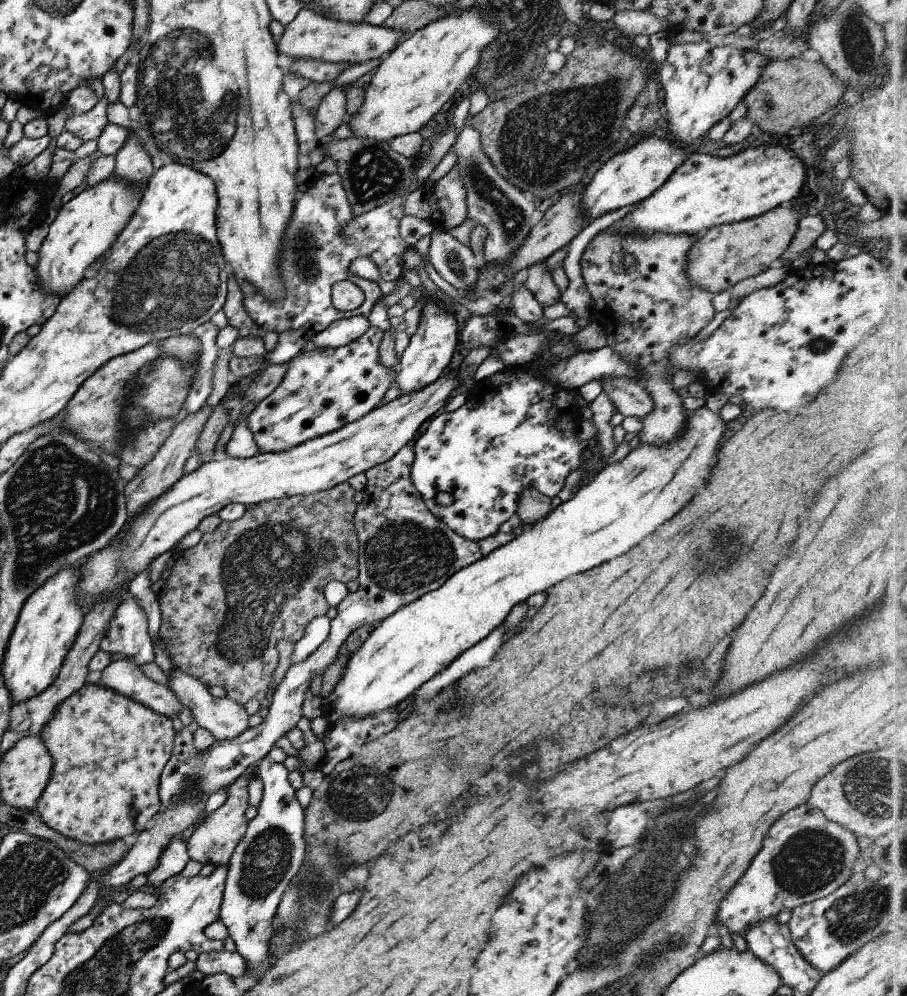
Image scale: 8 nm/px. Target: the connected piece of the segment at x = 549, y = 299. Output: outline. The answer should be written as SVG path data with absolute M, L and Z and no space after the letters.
M542 262L531 264L527 268L527 280L524 286L542 308L560 300L560 292L552 281L551 272Z

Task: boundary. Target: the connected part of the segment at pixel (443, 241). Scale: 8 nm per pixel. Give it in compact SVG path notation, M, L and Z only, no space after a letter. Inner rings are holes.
M435 229L430 236L428 262L439 277L453 286L459 294L469 292L469 288L473 288L477 280L477 272L480 272L478 257L447 231Z

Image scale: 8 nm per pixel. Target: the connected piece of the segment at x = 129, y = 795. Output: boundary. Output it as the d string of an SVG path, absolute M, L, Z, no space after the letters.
M88 683L65 698L51 716L39 734L51 754L53 770L33 809L38 818L67 839L89 846L131 840L145 831L161 810L159 780L173 750L172 720L139 702Z

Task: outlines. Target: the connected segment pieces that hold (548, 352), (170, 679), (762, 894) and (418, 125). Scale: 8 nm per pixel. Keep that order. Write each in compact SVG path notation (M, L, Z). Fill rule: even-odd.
M557 331L551 333L554 339L528 362L529 366L504 366L499 372L479 381L467 394L463 406L430 419L423 434L419 434L413 442L414 460L410 467L412 486L435 519L466 540L478 544L483 538L497 533L502 523L517 514L519 496L523 494L523 490L534 488L551 499L563 488L568 474L584 466L586 451L581 449L581 442L577 438L577 431L583 420L579 405L574 399L578 390L567 390L543 378L541 372L549 366L555 366L555 362L569 358L571 354L586 350L579 350L574 339L569 339L571 336ZM439 492L452 496L450 505L440 506L435 502L435 496Z
M174 665L173 672L169 672L166 677L168 690L172 692L179 703L191 710L193 721L197 723L199 728L207 730L214 740L235 739L249 728L252 720L247 716L243 705L239 705L226 697L215 697L207 686L191 676L179 672Z
M806 803L789 810L783 814L774 824L771 824L761 847L755 857L751 860L749 866L743 875L727 890L725 898L717 902L715 910L715 920L711 924L710 932L716 931L716 925L724 926L729 936L735 933L744 938L745 930L749 926L757 926L759 922L765 922L767 918L775 918L777 914L784 910L794 910L797 906L814 902L817 899L824 898L834 892L847 878L851 876L851 868L855 866L860 850L864 842L857 838L851 832L844 830L835 822L829 822L823 817L823 814Z
M473 5L415 30L412 36L403 40L390 54L387 54L387 58L381 60L377 70L372 73L359 110L353 116L345 118L351 132L357 134L358 138L369 138L378 142L389 141L401 134L418 132L434 114L441 110L443 104L455 102L461 93L467 91L467 83L477 70L481 52L495 40L499 32L495 24L497 22L487 20L487 14L483 18L483 8Z

